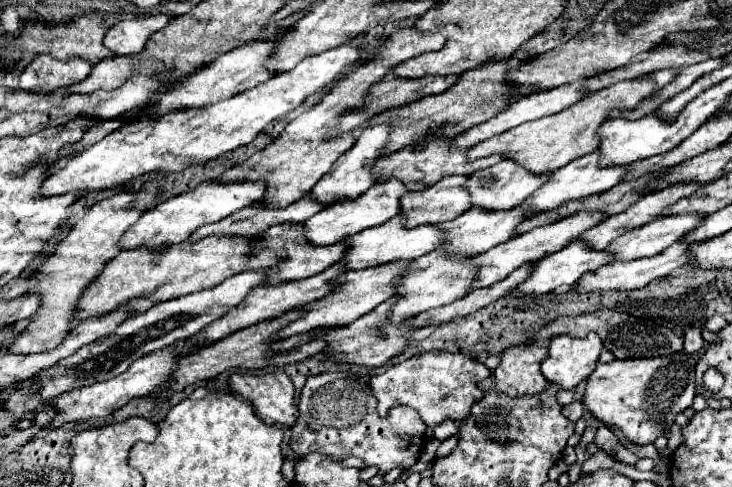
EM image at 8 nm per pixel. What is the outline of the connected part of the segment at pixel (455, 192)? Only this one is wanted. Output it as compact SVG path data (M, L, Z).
M461 176L443 178L429 190L421 190L417 194L401 194L399 202L401 216L405 218L405 228L453 220L469 210L469 192L463 186L465 180L467 178Z

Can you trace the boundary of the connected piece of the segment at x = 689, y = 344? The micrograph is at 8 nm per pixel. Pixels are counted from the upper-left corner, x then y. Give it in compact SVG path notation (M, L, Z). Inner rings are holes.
M691 328L691 330L687 330L683 338L685 338L685 352L687 352L687 354L695 354L695 352L703 350L703 346L705 346L699 328Z

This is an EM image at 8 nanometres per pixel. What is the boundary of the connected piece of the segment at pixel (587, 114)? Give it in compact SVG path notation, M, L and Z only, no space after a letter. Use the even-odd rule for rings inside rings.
M661 70L661 74L649 74L649 76L637 78L633 82L617 82L605 90L599 90L597 94L589 94L589 98L581 98L577 104L573 104L553 116L525 122L513 130L507 130L505 134L499 134L485 142L479 142L477 146L473 146L467 152L467 160L471 162L471 160L485 158L491 154L501 154L503 158L517 162L531 174L547 174L547 172L559 170L561 166L569 164L571 160L595 152L595 148L599 146L597 130L607 120L611 110L615 110L615 108L617 110L633 110L643 98L661 90L661 86L669 84L675 72L677 70Z

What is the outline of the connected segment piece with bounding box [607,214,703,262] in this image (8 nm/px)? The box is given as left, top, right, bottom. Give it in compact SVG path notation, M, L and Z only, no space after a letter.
M683 214L683 216L667 216L657 218L637 230L629 230L629 234L623 234L621 238L615 238L607 252L613 254L615 260L635 260L645 256L655 256L673 242L681 240L693 226L701 222L703 216L699 214Z

